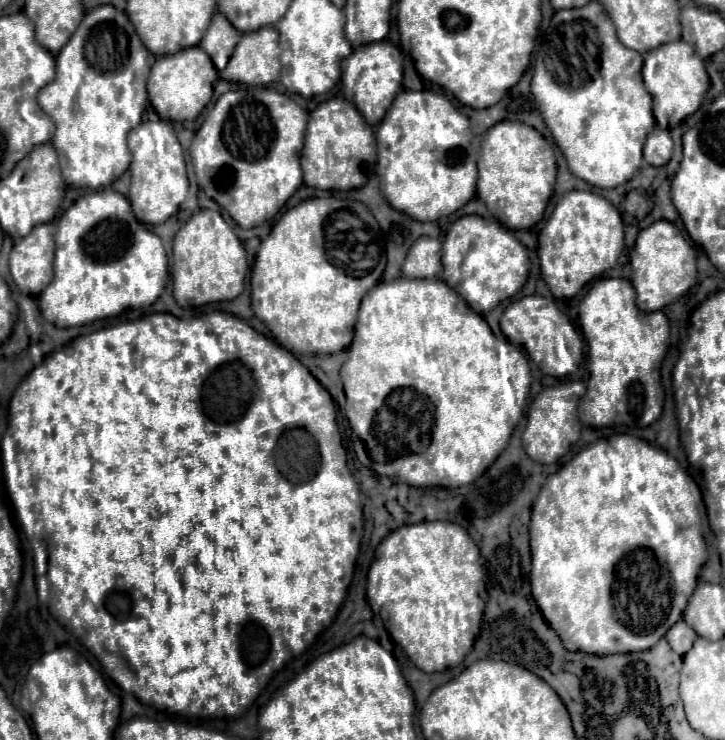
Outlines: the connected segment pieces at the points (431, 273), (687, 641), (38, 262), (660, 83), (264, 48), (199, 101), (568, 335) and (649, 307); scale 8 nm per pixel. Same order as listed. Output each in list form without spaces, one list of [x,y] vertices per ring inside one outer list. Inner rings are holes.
[[[421,236],[409,248],[403,262],[403,276],[407,278],[435,278],[441,266],[441,242],[437,238]]]
[[[679,620],[677,624],[673,624],[673,626],[667,630],[667,636],[665,636],[665,638],[667,638],[669,646],[673,648],[673,652],[677,652],[679,656],[683,656],[685,652],[691,650],[697,634],[695,634],[695,630],[693,630],[687,622]]]
[[[39,224],[29,236],[19,238],[9,256],[11,276],[23,294],[39,296],[53,280],[55,224]]]
[[[683,40],[663,44],[645,54],[643,82],[645,82],[647,92],[653,98],[653,116],[657,120],[657,126],[667,128],[667,130],[677,126],[687,116],[695,114],[709,88],[705,62],[695,54],[695,48]]]
[[[267,26],[243,34],[221,78],[251,86],[271,84],[281,74],[279,52],[279,34],[275,28]]]
[[[199,46],[185,48],[183,52],[163,56],[153,64],[147,80],[149,102],[163,120],[171,120],[171,122],[193,120],[209,104],[213,94],[213,82],[217,78],[219,78],[219,72],[211,64],[211,58],[207,56],[207,52],[203,52],[203,48]]]
[[[533,294],[533,296],[525,296],[521,300],[515,300],[513,304],[509,304],[505,308],[505,312],[503,310],[503,305],[500,305],[486,315],[479,314],[479,316],[486,316],[481,318],[489,324],[491,332],[495,336],[495,346],[497,346],[497,340],[501,342],[501,340],[509,338],[507,342],[521,346],[529,354],[529,358],[541,368],[541,372],[549,374],[549,376],[567,376],[567,374],[577,372],[583,358],[584,342],[573,323],[555,306],[553,300]],[[499,316],[501,316],[501,329]]]
[[[659,220],[641,230],[631,252],[631,284],[637,292],[637,306],[643,312],[663,310],[679,300],[697,282],[695,248],[681,236],[681,232],[667,220]]]

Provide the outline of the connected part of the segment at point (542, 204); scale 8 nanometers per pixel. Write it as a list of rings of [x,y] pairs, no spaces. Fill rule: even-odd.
[[[509,120],[495,124],[483,138],[477,168],[479,168],[477,196],[481,202],[487,204],[487,210],[491,212],[493,218],[497,218],[501,224],[505,224],[511,230],[527,230],[543,218],[543,212],[553,194],[557,166],[549,142],[533,126],[527,126],[523,122],[509,122]]]

